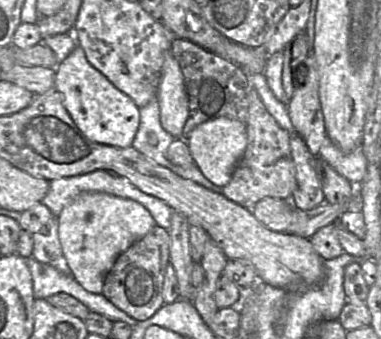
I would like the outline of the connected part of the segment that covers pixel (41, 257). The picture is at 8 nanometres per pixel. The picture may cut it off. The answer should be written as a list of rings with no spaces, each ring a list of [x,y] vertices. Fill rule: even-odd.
[[[53,216],[39,232],[32,234],[33,251],[31,258],[51,265],[65,275],[71,275],[59,241],[58,228],[58,218]]]

